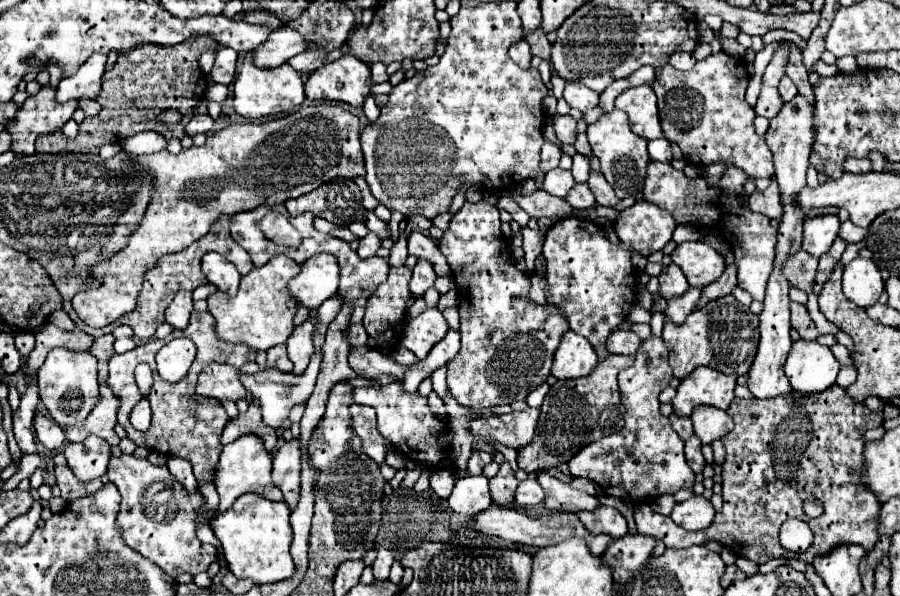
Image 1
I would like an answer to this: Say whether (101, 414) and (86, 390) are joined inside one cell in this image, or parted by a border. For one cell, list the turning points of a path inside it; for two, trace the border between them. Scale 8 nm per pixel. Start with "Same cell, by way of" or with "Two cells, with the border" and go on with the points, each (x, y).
Two cells, with the border (65, 429), (84, 422), (90, 415), (90, 412), (92, 412), (93, 407), (96, 407), (97, 403), (101, 400), (100, 374)

